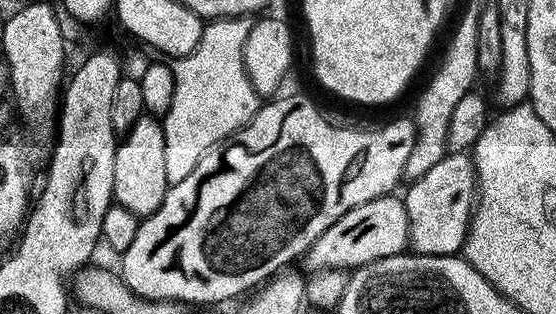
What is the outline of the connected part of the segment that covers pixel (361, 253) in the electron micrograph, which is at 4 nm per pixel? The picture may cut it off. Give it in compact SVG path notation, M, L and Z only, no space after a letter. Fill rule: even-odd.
M390 194L375 198L371 202L363 202L363 206L355 206L355 210L343 214L343 218L339 218L339 222L335 222L335 226L323 230L323 234L319 234L319 238L312 244L303 258L304 264L306 263L309 268L308 271L322 272L328 268L352 270L370 264L372 260L391 258L393 255L404 253L409 248L407 210L404 199L397 197L396 200L395 197L396 195Z

